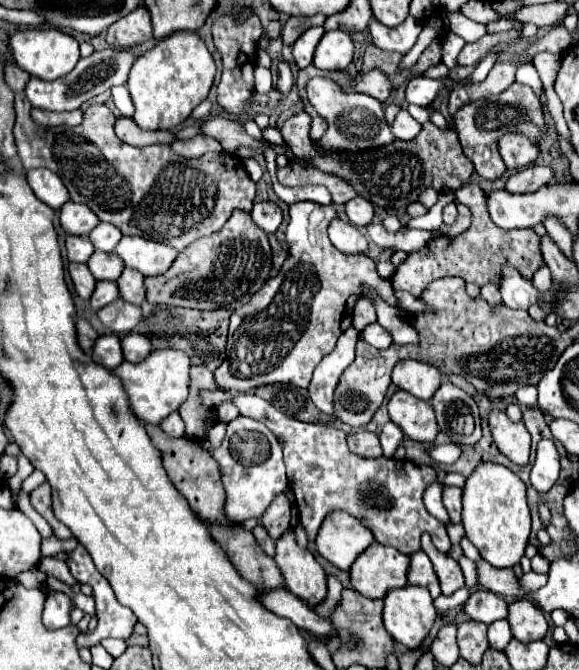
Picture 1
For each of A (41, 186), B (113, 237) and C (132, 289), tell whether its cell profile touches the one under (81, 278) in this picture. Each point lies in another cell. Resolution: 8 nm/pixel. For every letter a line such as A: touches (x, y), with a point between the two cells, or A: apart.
A: apart
B: apart
C: apart

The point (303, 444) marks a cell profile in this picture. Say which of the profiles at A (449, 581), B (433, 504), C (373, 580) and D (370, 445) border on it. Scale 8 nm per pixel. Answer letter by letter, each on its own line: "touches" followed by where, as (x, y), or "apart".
A: touches (431, 541)
B: touches (426, 507)
C: touches (392, 546)
D: touches (356, 453)

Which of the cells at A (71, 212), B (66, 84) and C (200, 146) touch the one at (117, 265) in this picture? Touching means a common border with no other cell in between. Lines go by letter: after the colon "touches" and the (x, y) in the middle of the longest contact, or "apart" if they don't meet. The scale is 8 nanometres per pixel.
A: apart
B: apart
C: apart

